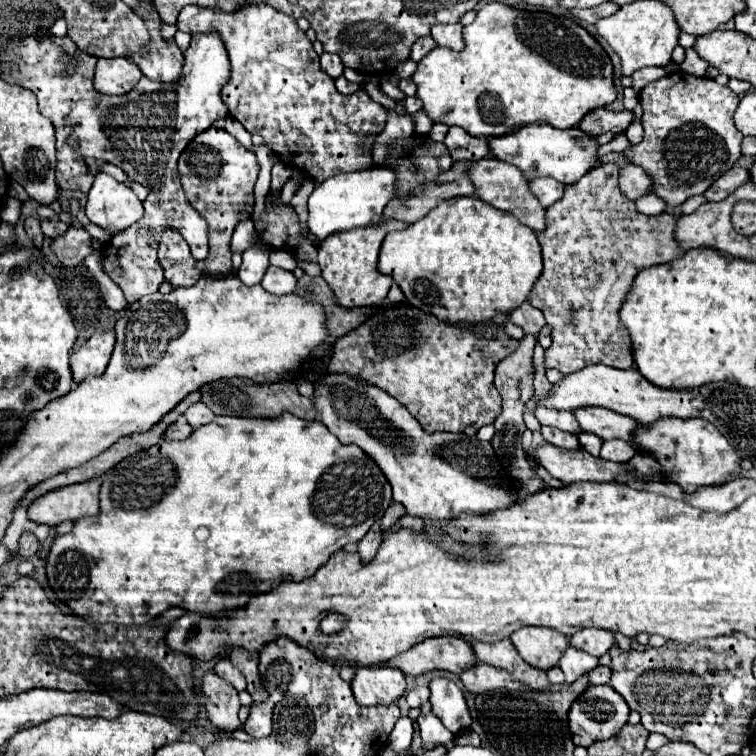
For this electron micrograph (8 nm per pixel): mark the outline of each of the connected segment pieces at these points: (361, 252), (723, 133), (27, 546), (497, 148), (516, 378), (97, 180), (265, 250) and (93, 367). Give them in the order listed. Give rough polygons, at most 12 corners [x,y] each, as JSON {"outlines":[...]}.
{"outlines":[[[399,220],[345,230],[319,244],[337,304],[379,306],[393,278],[377,270]],[[671,72],[639,92],[625,156],[669,208],[741,156],[739,96]],[[35,534],[19,540],[19,556],[33,556],[39,548]],[[529,124],[489,138],[527,180],[575,184],[599,166],[595,136]],[[533,348],[497,364],[501,416],[491,444],[503,468],[533,492],[543,488],[521,450],[524,406],[533,394]],[[99,172],[85,212],[117,234],[143,216],[127,184]],[[267,244],[243,252],[237,276],[245,286],[261,282],[269,266]],[[115,332],[93,334],[71,354],[73,380],[101,376]]]}

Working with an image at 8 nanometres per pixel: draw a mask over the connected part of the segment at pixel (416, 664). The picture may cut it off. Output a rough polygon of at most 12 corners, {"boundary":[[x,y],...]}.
{"boundary":[[457,636],[429,638],[383,666],[405,676],[431,670],[461,674],[475,664],[471,644]]}

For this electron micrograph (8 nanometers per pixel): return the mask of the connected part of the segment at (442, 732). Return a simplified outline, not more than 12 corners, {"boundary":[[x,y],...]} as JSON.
{"boundary":[[435,714],[417,718],[423,750],[443,746],[453,740]]}

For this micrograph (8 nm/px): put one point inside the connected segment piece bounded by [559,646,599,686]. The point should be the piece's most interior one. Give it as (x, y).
(574, 663)

